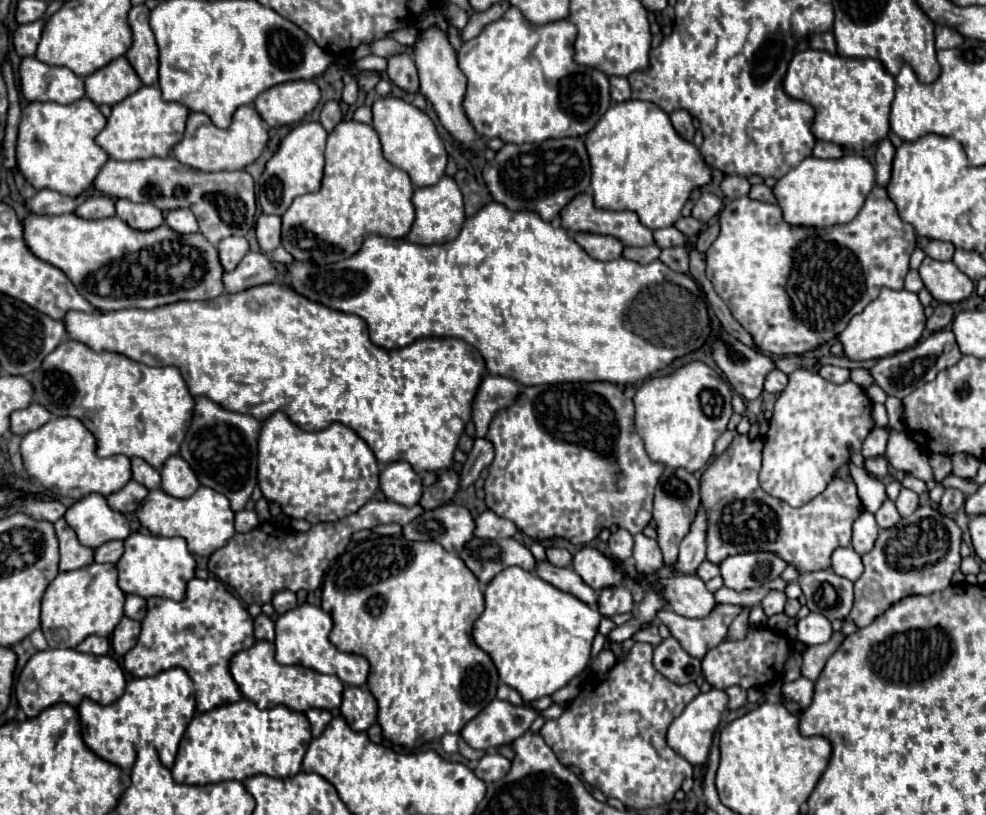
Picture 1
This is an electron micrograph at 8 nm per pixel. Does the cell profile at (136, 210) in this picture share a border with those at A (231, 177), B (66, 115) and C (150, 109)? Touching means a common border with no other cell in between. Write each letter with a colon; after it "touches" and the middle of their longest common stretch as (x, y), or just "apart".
A: touches (142, 202)
B: apart
C: apart

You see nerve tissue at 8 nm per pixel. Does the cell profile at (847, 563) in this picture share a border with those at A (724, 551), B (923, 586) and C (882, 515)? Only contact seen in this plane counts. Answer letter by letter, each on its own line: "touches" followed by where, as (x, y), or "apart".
A: touches (834, 551)
B: touches (863, 569)
C: apart

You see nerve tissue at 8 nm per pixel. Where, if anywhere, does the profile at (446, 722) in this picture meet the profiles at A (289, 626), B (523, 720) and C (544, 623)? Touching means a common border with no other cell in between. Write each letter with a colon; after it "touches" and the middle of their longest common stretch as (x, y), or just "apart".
A: touches (345, 651)
B: touches (476, 715)
C: touches (478, 645)

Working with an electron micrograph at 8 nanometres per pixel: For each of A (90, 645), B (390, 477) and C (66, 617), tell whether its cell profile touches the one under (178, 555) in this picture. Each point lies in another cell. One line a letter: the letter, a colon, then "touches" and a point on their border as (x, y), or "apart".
A: apart
B: apart
C: touches (117, 580)

